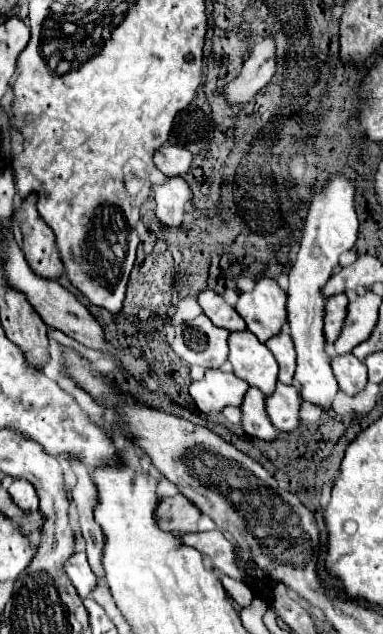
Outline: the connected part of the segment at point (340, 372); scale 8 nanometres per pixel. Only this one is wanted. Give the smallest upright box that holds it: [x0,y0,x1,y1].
[332,354,366,396]

